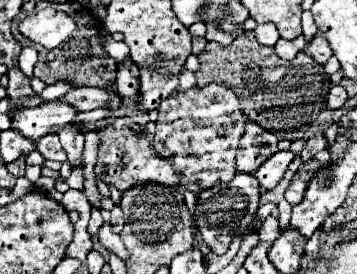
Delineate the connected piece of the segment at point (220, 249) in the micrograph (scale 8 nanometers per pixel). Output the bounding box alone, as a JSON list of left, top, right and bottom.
[193,173,261,255]

